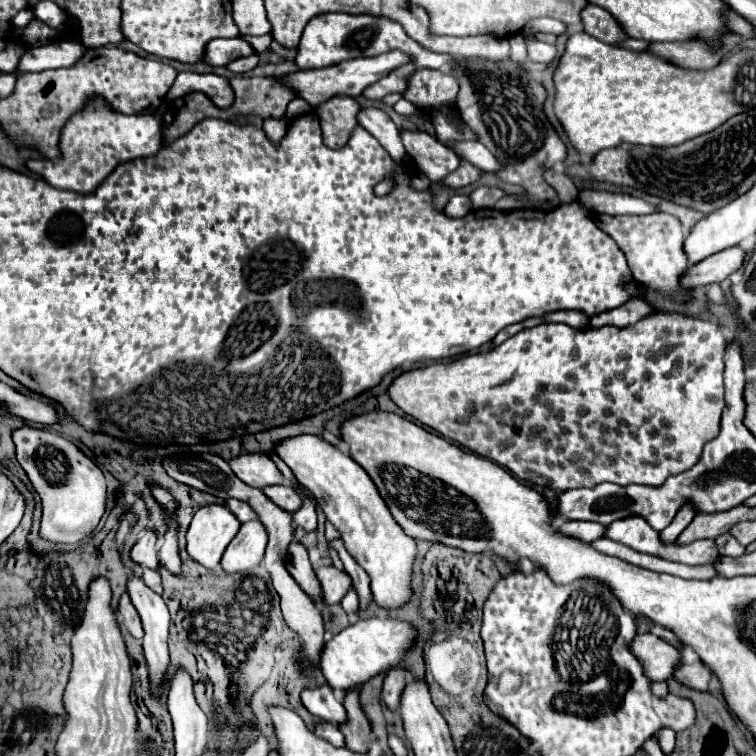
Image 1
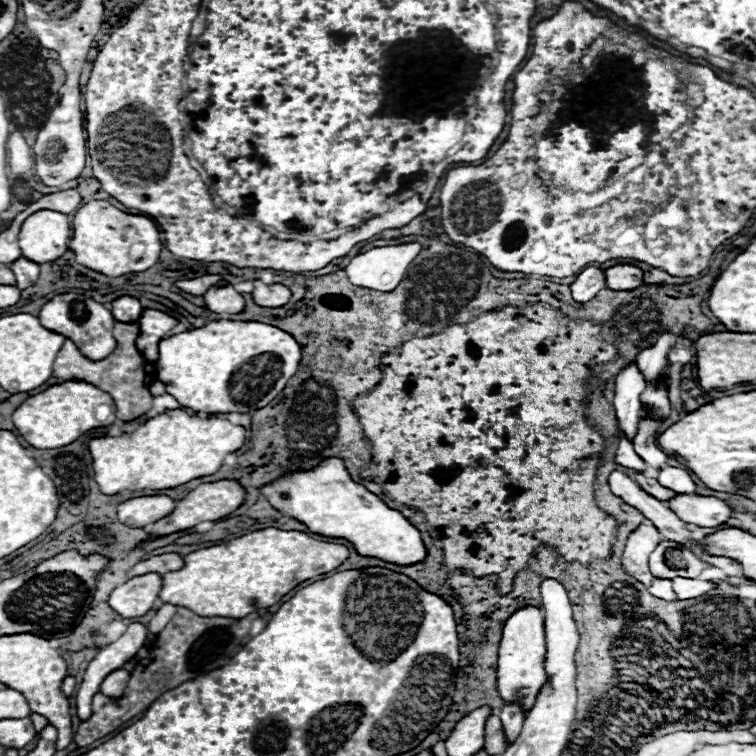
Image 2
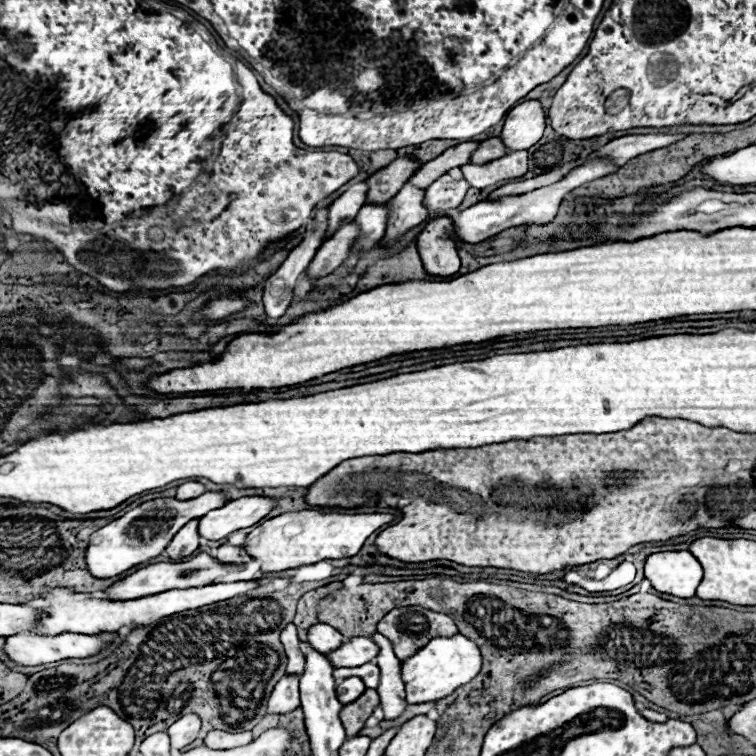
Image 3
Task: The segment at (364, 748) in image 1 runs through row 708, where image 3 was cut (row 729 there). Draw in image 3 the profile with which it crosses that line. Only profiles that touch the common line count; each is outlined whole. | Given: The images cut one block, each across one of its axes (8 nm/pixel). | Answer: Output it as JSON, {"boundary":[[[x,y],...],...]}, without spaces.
{"boundary":[[[367,688],[366,692],[354,700],[352,704],[346,704],[340,712],[340,720],[346,728],[348,736],[358,736],[364,728],[364,722],[372,716],[374,708],[379,706],[380,698],[375,689]]]}

